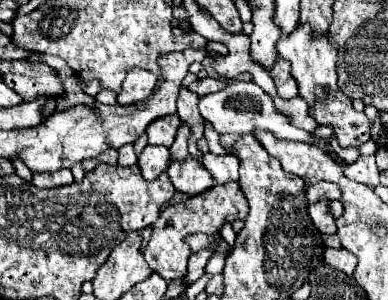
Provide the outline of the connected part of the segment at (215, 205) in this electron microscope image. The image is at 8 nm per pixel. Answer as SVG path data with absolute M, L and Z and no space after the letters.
M228 181L224 185L214 185L212 189L206 189L204 193L200 193L198 197L188 197L180 203L168 205L162 209L160 219L152 225L154 233L150 237L150 243L144 251L144 259L148 261L148 265L152 267L152 271L160 273L166 281L172 279L182 279L186 275L186 265L188 265L188 245L184 245L184 237L192 235L192 233L216 233L220 231L222 223L234 221L234 219L242 219L248 213L248 203L244 201L244 195L240 191L238 181Z

